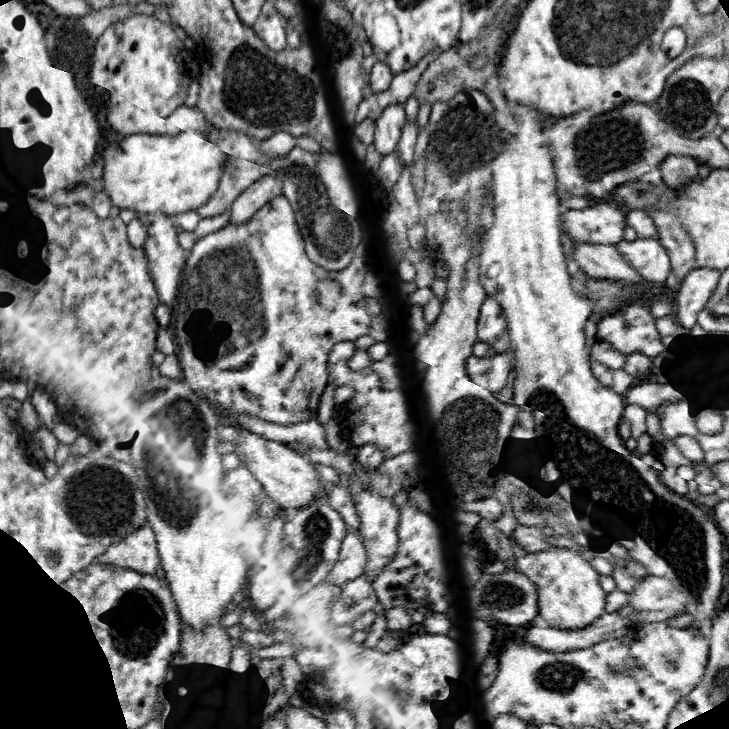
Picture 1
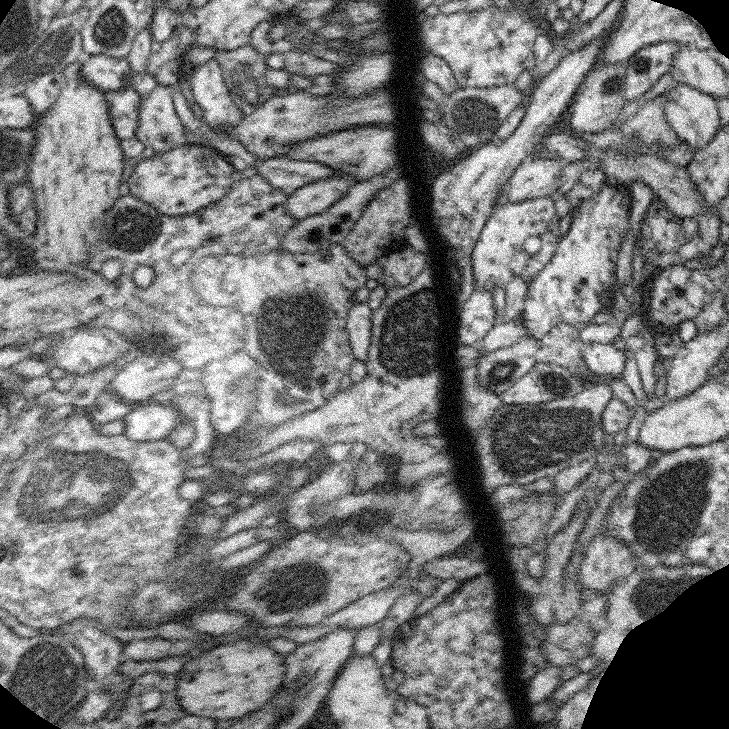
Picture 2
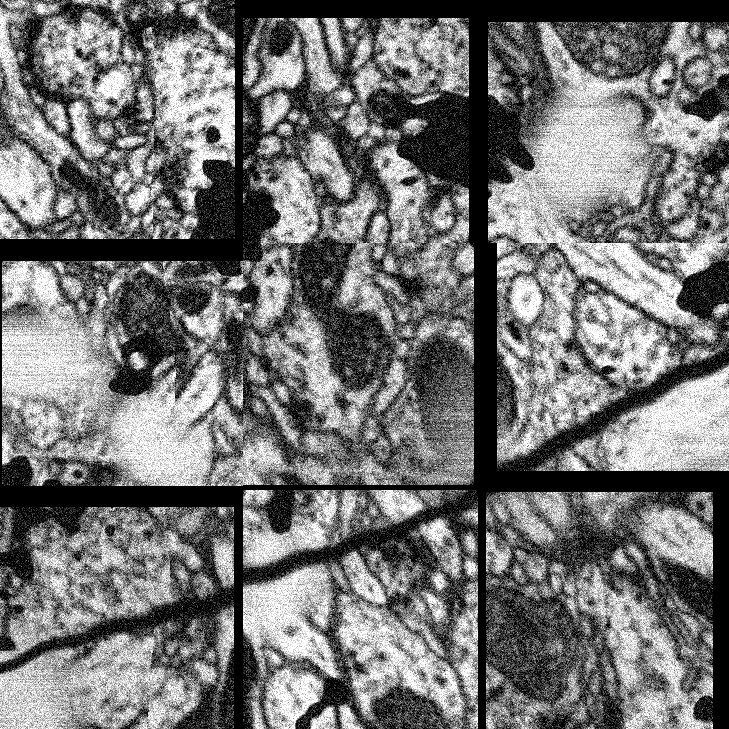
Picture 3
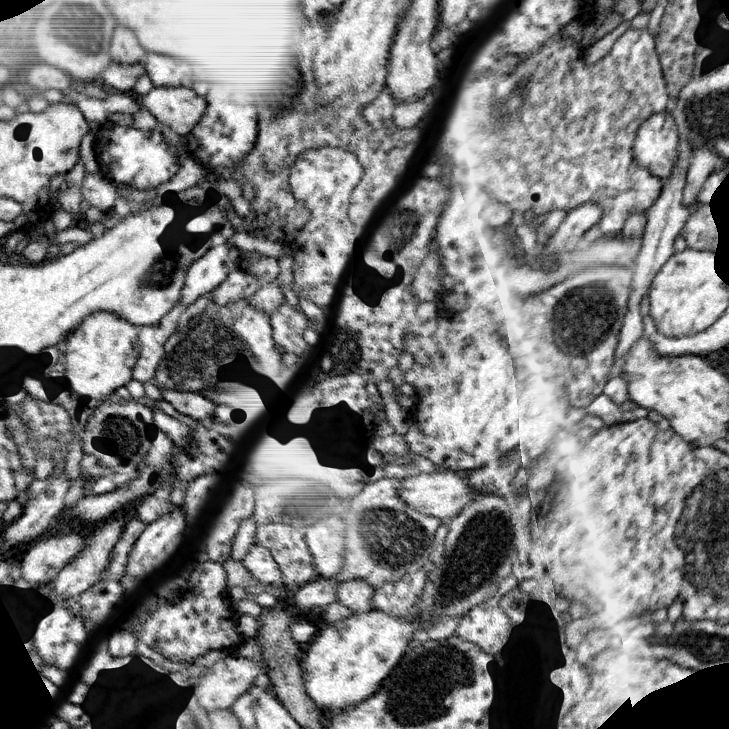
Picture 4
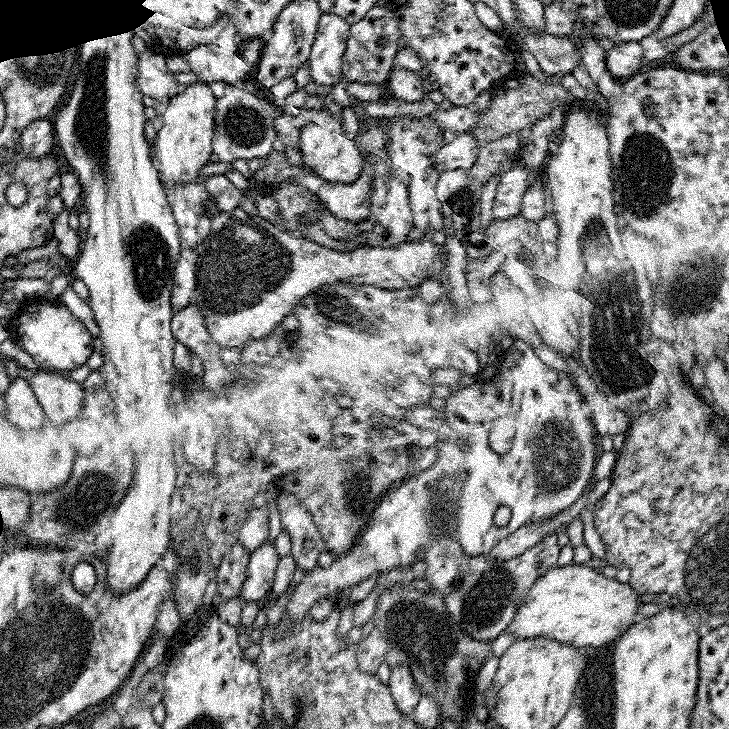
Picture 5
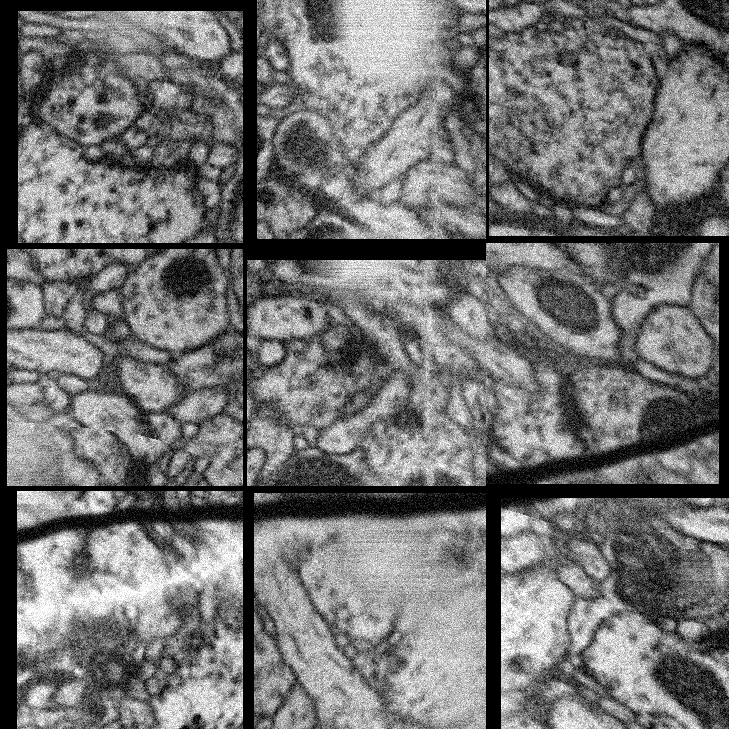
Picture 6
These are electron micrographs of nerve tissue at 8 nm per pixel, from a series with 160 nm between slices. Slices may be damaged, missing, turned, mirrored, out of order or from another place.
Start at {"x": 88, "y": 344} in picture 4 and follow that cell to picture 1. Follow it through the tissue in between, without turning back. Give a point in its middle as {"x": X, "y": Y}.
{"x": 572, "y": 596}

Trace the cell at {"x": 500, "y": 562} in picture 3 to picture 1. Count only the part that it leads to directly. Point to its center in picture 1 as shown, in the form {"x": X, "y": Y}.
{"x": 388, "y": 126}

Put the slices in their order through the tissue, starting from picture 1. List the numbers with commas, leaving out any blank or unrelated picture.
1, 5, 4, 2, 3, 6

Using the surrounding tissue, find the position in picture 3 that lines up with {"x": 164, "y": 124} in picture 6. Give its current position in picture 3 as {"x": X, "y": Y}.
{"x": 107, "y": 147}

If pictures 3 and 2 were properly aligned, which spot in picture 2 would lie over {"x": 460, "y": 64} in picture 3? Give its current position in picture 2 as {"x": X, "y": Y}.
{"x": 439, "y": 34}

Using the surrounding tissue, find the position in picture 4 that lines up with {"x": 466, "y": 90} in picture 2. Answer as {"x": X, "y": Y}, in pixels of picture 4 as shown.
{"x": 89, "y": 427}

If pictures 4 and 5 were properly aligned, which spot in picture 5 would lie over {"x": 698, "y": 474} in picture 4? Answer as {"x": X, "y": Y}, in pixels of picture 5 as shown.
{"x": 687, "y": 569}

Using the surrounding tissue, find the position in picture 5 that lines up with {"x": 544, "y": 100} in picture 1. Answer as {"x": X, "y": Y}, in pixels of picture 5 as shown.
{"x": 113, "y": 574}

